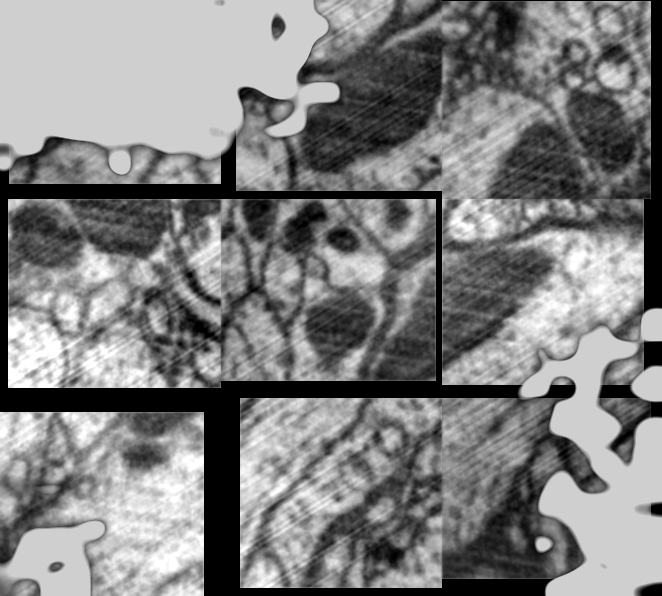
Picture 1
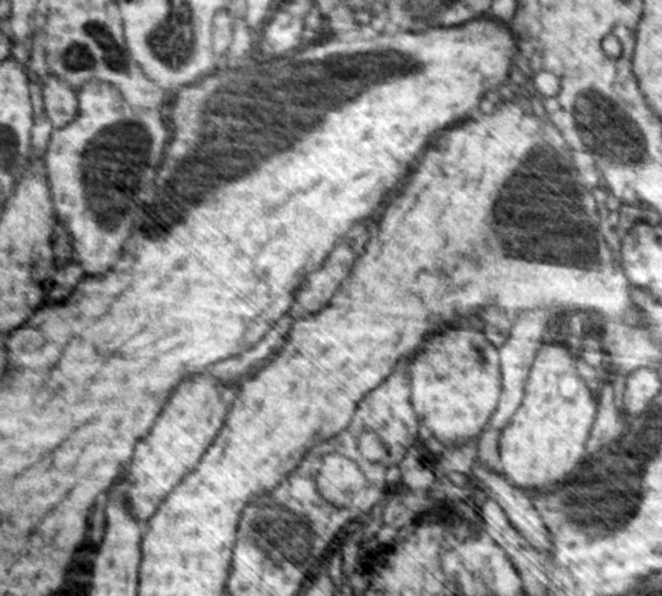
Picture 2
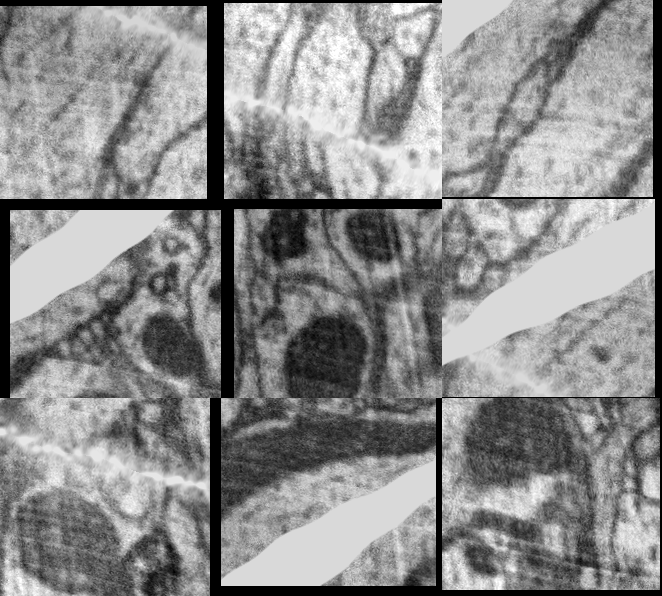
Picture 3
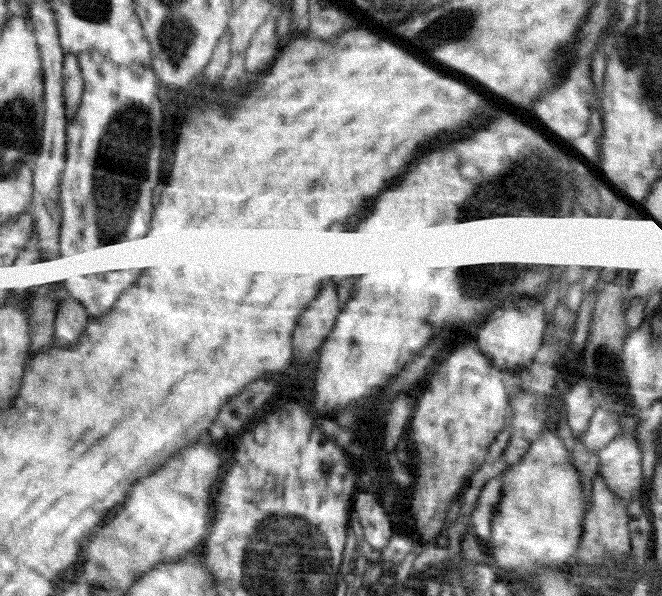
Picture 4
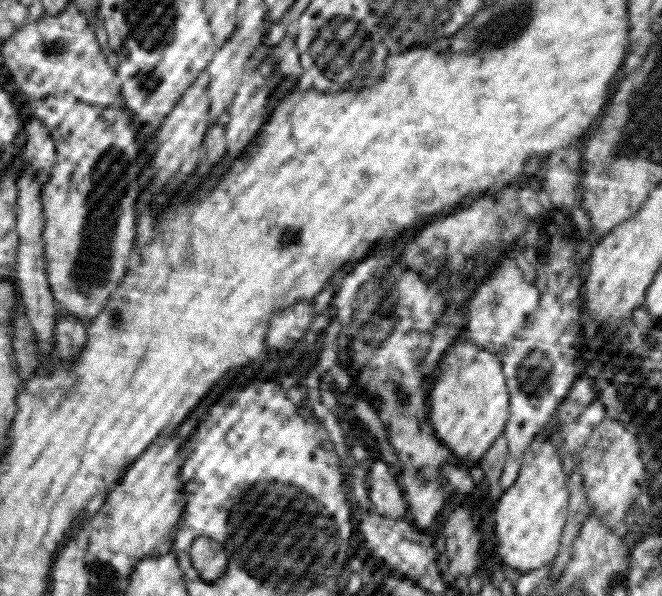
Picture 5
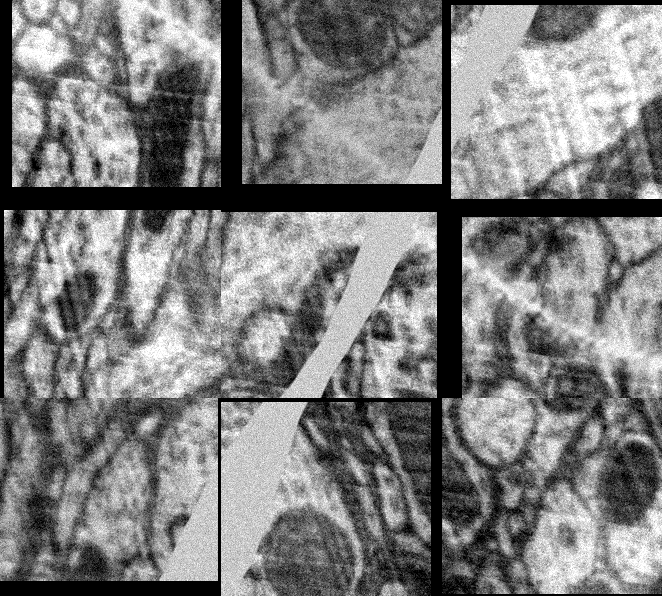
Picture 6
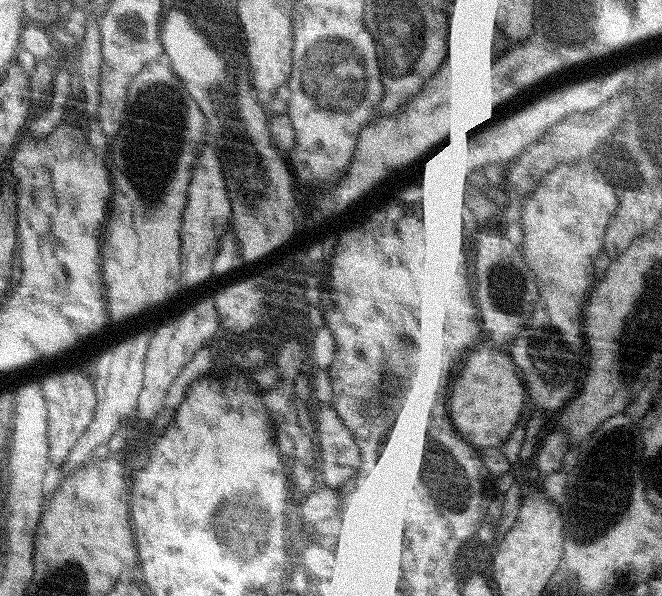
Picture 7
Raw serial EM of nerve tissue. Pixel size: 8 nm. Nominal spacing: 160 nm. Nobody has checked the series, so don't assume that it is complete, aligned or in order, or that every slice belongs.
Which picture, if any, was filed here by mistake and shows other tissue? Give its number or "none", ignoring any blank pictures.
none

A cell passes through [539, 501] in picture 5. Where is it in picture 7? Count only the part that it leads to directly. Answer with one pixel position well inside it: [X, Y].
[528, 555]

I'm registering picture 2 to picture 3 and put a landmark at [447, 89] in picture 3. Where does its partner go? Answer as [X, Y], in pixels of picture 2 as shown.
[232, 273]

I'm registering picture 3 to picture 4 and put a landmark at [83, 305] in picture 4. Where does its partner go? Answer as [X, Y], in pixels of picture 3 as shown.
[485, 266]

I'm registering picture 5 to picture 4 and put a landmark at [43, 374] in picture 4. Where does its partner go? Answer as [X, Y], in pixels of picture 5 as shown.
[38, 357]

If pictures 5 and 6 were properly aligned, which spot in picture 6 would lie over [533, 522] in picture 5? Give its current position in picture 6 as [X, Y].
[569, 538]

